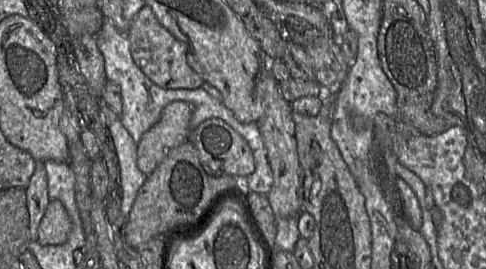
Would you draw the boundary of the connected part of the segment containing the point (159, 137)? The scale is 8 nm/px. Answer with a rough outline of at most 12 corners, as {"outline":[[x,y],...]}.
{"outline":[[173,101],[137,146],[149,176],[172,148],[188,140],[193,108]]}

